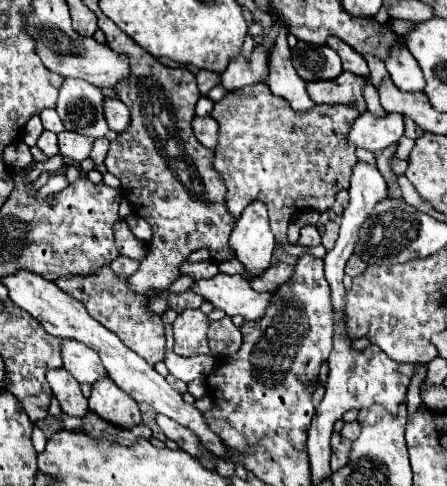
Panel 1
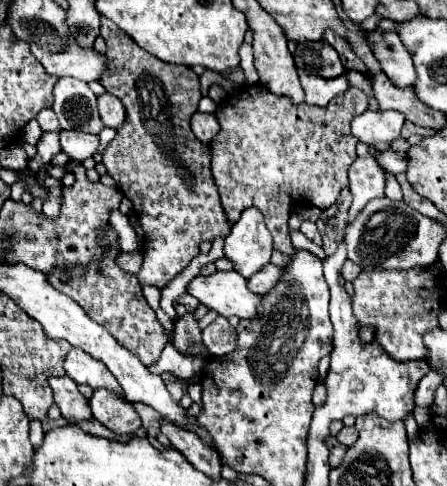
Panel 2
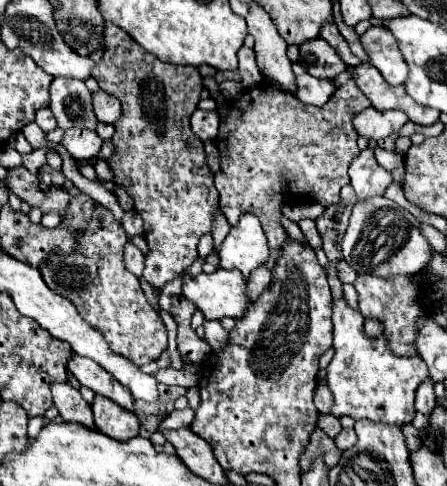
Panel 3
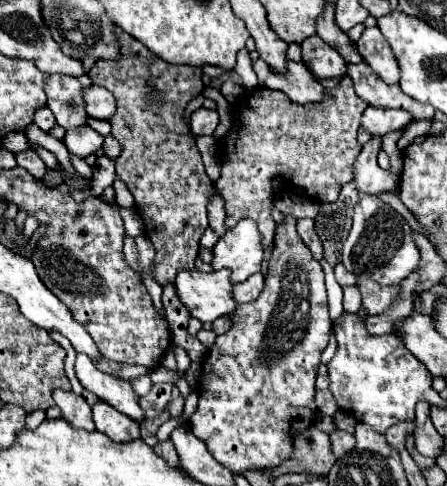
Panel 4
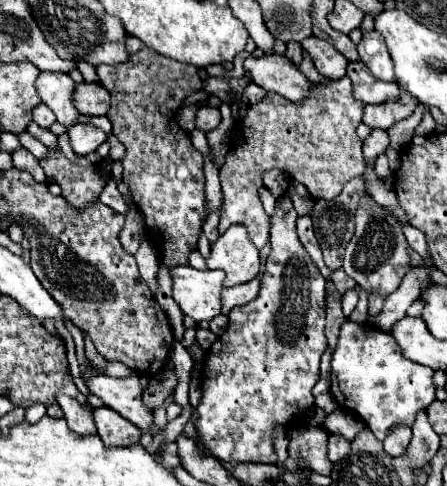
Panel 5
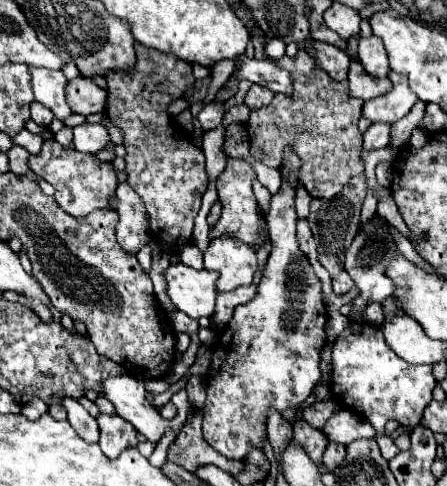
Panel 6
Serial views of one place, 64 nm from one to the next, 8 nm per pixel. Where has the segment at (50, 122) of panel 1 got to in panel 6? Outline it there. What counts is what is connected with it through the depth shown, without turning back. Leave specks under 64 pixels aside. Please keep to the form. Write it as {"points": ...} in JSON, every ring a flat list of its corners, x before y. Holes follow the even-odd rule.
{"points":[[32,102,30,110,32,110,32,120,40,126,50,126,50,122,54,120,52,112,48,108,44,108,44,104,40,104,40,102]]}

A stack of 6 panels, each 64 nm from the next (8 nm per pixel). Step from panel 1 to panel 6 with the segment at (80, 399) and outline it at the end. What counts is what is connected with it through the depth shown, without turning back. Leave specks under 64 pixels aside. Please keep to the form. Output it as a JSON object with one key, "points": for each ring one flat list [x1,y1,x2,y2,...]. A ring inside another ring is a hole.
{"points":[[64,398,62,400,62,406,66,408,68,412,68,422,70,426,76,430,76,434,80,438,84,438,86,442,98,442,98,424,96,424,96,418,90,416,86,412,84,406,78,404,78,400,74,398]]}

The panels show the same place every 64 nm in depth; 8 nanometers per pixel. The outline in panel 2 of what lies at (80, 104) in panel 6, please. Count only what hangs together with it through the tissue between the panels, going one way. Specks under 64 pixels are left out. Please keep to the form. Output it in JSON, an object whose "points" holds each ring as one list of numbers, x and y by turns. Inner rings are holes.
{"points":[[112,94,98,96,98,110,100,110,102,122,108,128,118,130,120,124,124,124,124,120,126,120,126,110,124,110,122,102,116,96,112,96]]}

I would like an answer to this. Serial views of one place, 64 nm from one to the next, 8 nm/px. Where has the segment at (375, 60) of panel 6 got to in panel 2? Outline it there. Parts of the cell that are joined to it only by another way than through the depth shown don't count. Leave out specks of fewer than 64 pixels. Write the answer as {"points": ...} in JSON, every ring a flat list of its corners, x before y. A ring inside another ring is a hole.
{"points":[[376,30,370,34,370,42,374,44,374,56,378,58,382,72,398,86,398,88,408,88,416,82,416,70,412,64,412,58,404,44,400,42,396,32,384,32]]}

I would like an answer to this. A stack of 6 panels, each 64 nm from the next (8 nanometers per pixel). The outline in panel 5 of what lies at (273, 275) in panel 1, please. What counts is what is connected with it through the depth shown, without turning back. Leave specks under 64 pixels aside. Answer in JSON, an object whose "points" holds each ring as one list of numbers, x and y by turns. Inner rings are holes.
{"points":[[254,278,246,284,240,284,240,286,232,286,232,288,226,288,222,292,222,314,230,312,234,306,240,306,240,304,248,304,252,302,256,296,258,296,258,290,260,290,260,280]]}

